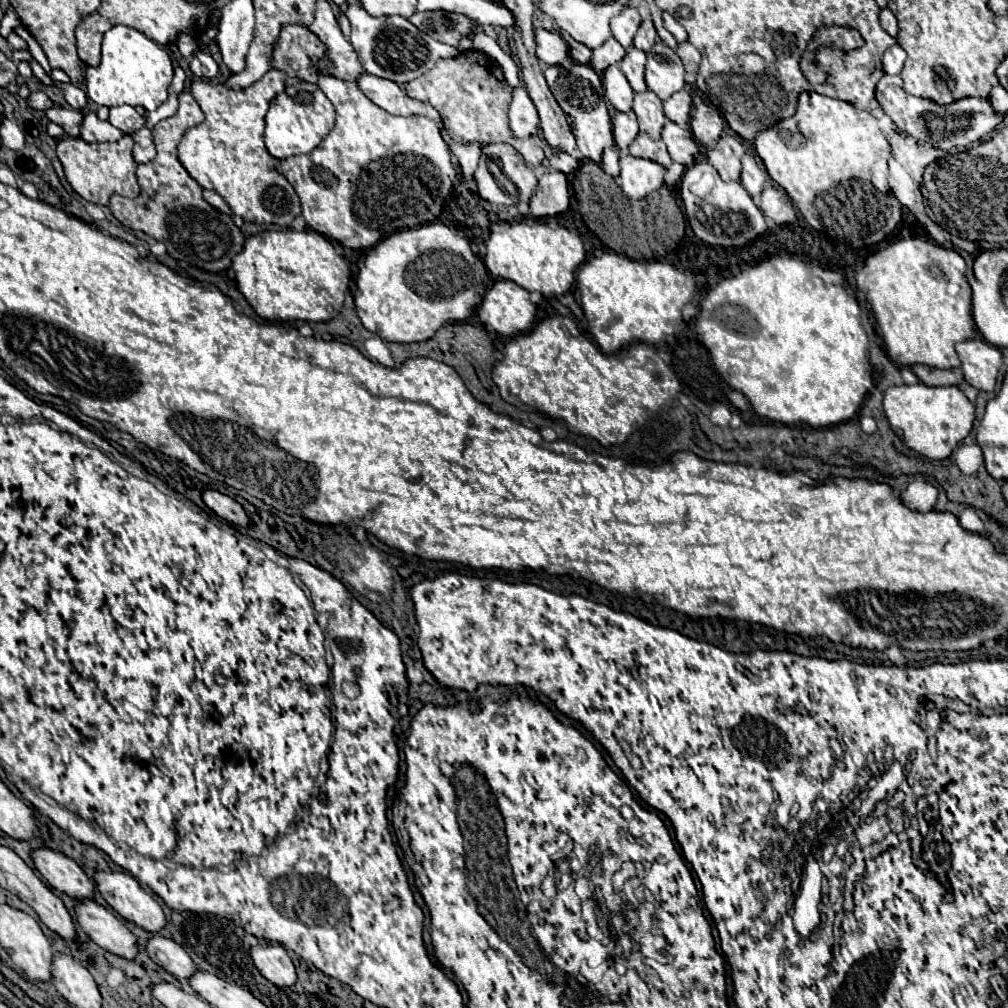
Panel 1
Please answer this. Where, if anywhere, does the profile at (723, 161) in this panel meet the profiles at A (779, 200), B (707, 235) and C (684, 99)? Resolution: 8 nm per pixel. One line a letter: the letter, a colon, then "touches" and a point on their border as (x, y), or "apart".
A: apart
B: touches (716, 170)
C: apart

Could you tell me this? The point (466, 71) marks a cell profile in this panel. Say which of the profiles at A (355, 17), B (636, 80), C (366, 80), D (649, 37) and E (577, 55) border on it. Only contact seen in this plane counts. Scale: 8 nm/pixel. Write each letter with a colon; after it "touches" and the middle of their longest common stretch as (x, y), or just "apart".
A: touches (433, 66)
B: apart
C: touches (421, 101)
D: apart
E: apart

